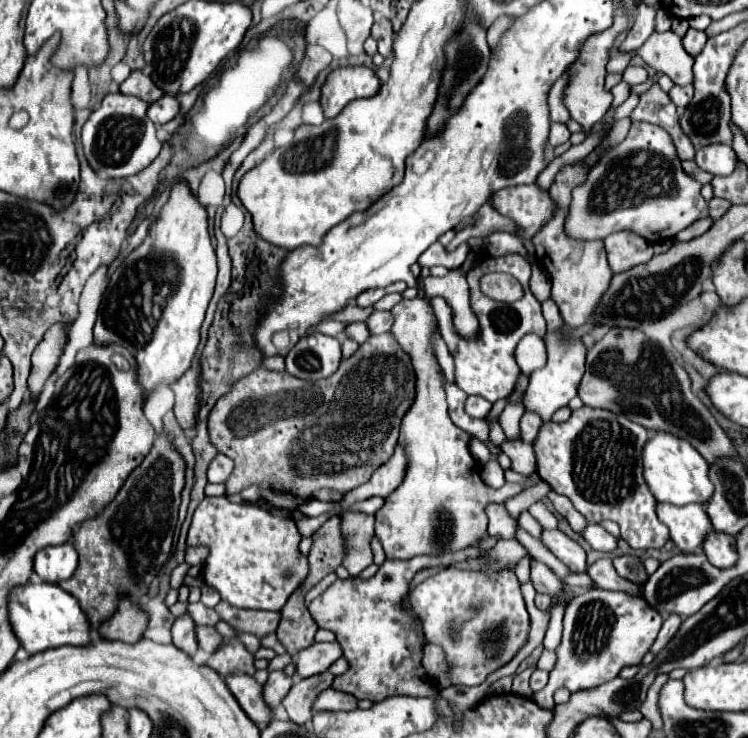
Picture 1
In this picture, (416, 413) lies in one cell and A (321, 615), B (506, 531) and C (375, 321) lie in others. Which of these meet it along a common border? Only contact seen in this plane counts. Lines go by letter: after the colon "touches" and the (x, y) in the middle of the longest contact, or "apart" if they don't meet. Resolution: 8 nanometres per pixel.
A: touches (430, 554)
B: touches (486, 514)
C: touches (392, 322)

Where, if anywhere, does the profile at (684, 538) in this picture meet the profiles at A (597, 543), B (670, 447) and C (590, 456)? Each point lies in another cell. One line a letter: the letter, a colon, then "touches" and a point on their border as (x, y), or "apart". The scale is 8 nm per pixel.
A: apart
B: touches (681, 506)
C: touches (662, 522)

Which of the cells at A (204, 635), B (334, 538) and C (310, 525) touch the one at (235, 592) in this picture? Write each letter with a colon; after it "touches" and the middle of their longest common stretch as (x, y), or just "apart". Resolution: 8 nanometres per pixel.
A: apart
B: touches (309, 570)
C: touches (298, 529)

